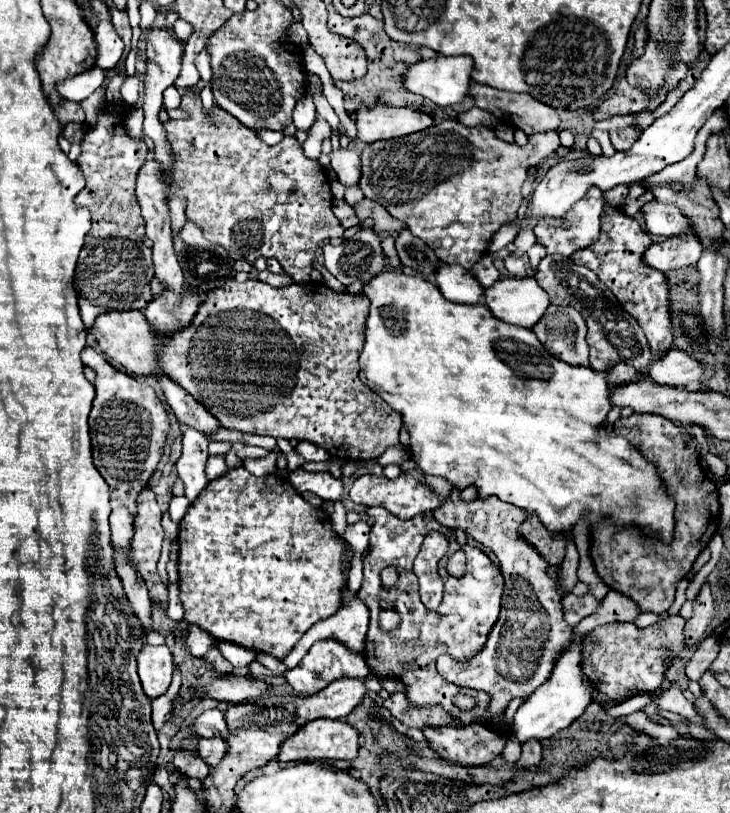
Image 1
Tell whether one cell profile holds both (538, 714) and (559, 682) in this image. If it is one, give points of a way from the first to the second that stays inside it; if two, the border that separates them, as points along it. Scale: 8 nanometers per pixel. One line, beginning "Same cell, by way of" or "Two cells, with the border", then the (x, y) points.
Same cell, by way of (560, 699)

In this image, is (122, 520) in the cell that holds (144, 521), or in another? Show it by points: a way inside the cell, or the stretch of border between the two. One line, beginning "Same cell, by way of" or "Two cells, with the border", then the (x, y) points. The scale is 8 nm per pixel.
Two cells, with the border (147, 487), (136, 499), (137, 513), (133, 522), (129, 562), (142, 576), (149, 591), (151, 601)

